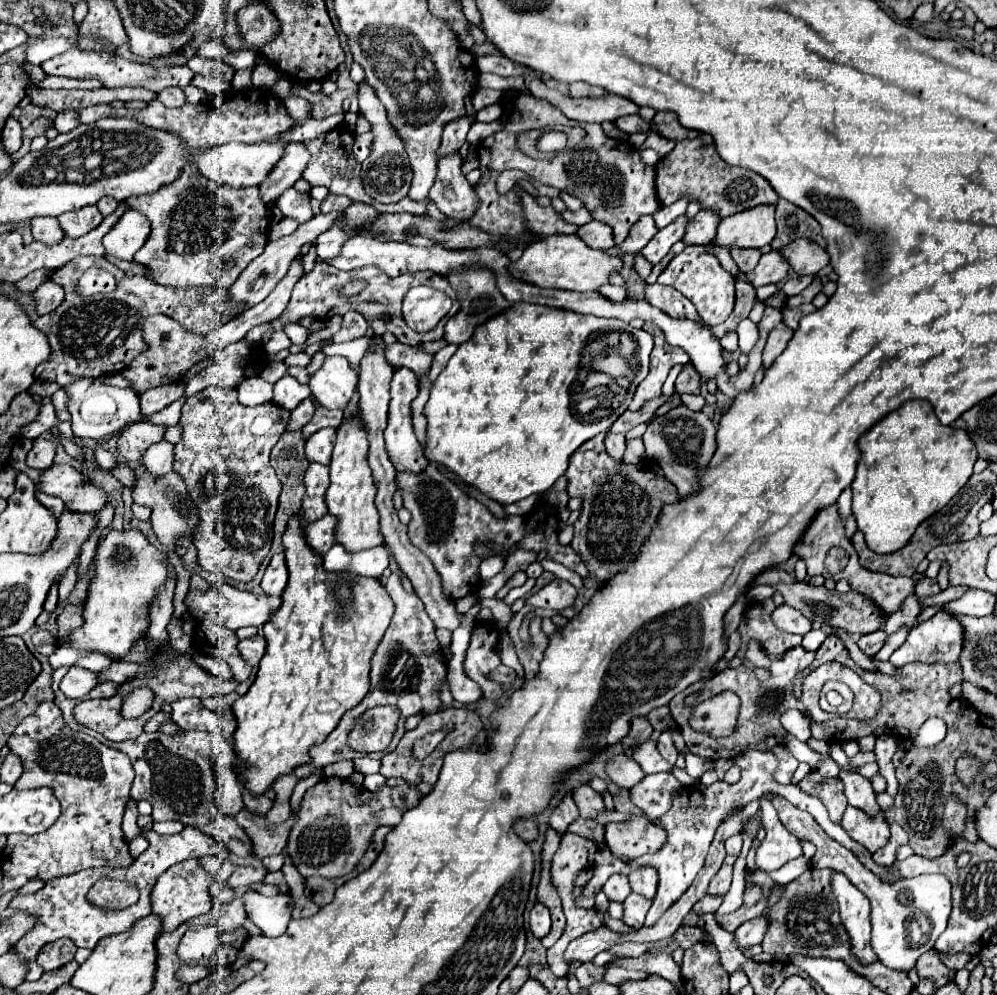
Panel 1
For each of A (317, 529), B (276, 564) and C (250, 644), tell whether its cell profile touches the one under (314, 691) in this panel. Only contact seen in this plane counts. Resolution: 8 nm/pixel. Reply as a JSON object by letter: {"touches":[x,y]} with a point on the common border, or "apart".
{"A":{"touches":[308,544]},"B":{"touches":[287,573]},"C":{"touches":[265,649]}}

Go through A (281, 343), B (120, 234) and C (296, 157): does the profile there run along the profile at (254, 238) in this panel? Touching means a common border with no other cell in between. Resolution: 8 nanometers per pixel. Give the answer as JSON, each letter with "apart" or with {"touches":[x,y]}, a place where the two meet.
{"A":"apart","B":{"touches":[148,221]},"C":{"touches":[260,196]}}

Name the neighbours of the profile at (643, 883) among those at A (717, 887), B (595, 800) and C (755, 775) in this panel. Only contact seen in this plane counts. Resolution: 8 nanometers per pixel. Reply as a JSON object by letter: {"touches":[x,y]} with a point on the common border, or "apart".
{"A":"apart","B":"apart","C":{"touches":[654,869]}}

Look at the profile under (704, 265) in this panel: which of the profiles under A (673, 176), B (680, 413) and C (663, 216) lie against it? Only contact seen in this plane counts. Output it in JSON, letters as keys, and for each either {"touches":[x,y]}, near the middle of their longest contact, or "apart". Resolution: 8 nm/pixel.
{"A":"apart","B":"apart","C":"apart"}

